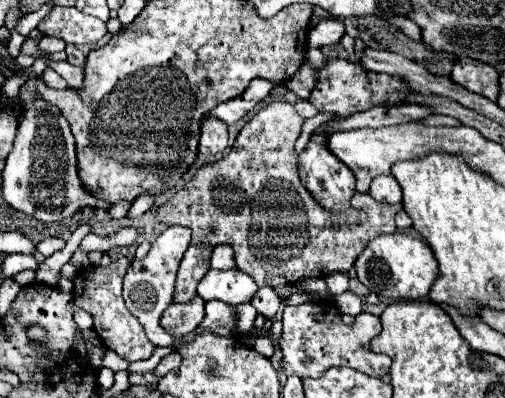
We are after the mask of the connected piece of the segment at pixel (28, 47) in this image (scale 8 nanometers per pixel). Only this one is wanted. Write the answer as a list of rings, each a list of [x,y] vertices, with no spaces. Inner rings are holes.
[[[27,38],[27,40],[23,42],[21,52],[27,54],[27,56],[35,56],[35,58],[47,58],[47,54],[39,52],[39,48],[37,48],[37,40],[33,40],[33,38]]]

